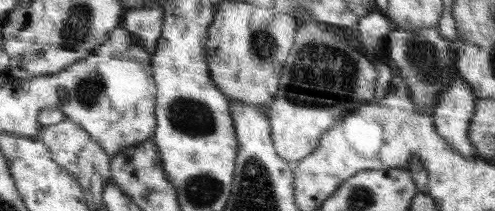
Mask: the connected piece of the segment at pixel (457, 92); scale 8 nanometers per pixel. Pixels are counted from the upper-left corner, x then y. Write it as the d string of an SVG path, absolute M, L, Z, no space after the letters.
M456 72L450 87L440 95L435 110L435 128L459 154L476 158L469 140L471 121L476 113L477 96L474 89Z

